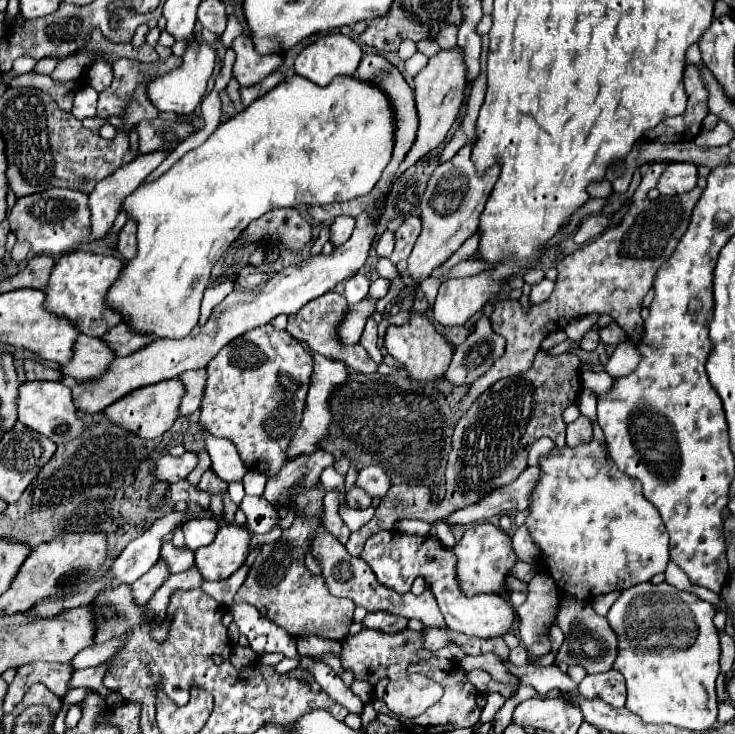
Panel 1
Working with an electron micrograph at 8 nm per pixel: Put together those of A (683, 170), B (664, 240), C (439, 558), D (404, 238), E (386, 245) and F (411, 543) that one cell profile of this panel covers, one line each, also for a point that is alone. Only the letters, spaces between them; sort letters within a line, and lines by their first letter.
A
B
C F
D
E

